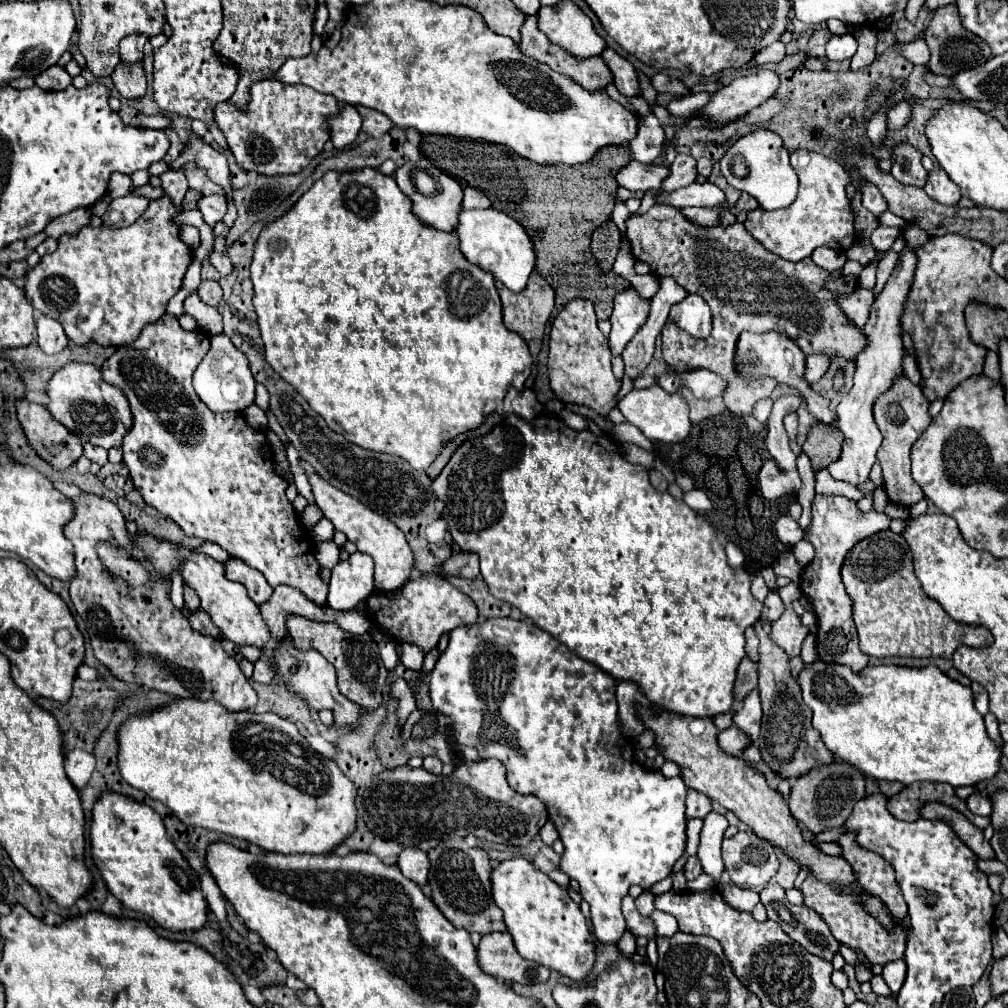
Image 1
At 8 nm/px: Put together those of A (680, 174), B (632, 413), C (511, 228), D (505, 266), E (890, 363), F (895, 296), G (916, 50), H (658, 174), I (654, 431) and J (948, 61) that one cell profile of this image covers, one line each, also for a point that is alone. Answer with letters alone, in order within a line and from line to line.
A
B I
C D
E F
G
H
J

